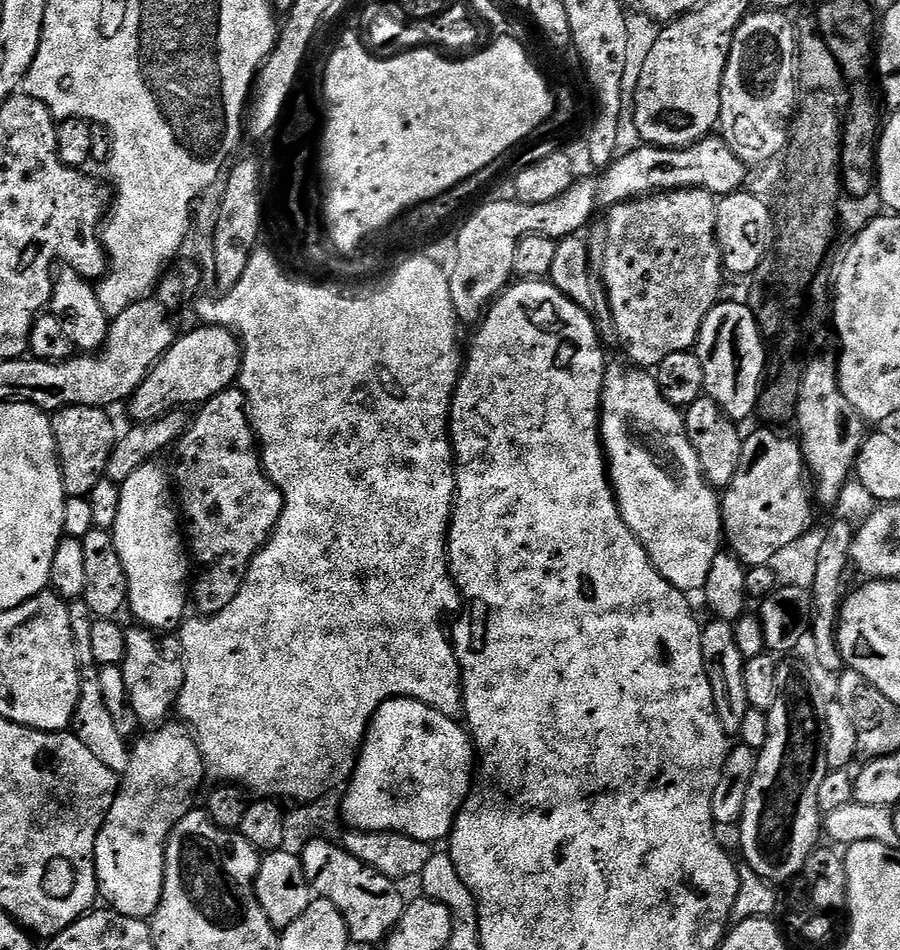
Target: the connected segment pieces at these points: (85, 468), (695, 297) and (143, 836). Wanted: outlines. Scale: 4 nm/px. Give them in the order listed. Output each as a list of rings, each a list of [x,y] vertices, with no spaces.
[[[70,406],[61,408],[51,417],[56,455],[60,457],[60,473],[65,497],[87,497],[94,490],[94,486],[98,486],[98,482],[105,479],[112,447],[118,439],[118,431],[116,432],[108,415],[109,413],[103,408]]]
[[[683,188],[677,192],[657,192],[650,196],[642,196],[639,200],[628,200],[625,204],[614,204],[607,209],[608,225],[604,228],[604,261],[601,264],[599,261],[598,272],[602,277],[603,288],[608,292],[615,328],[614,336],[620,339],[625,354],[632,359],[629,361],[641,369],[655,369],[656,365],[662,362],[662,358],[670,358],[670,354],[675,352],[689,351],[700,337],[700,327],[706,318],[706,314],[710,314],[712,307],[721,299],[720,287],[724,284],[726,273],[724,271],[724,260],[720,256],[720,248],[716,245],[717,203],[717,197],[708,192],[703,192],[700,188]]]
[[[165,722],[155,730],[145,731],[131,745],[132,761],[127,772],[123,773],[120,791],[112,797],[110,810],[104,813],[104,824],[96,839],[96,882],[99,895],[108,899],[107,907],[111,911],[139,920],[152,917],[160,904],[164,885],[164,847],[168,844],[168,835],[193,807],[192,795],[199,790],[200,783],[206,780],[204,759],[193,733],[183,723],[172,723]]]

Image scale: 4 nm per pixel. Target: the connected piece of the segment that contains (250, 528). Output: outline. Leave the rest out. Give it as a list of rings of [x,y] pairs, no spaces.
[[[233,386],[222,390],[222,394],[214,394],[214,398],[199,405],[197,412],[200,413],[191,417],[187,430],[174,445],[174,488],[178,493],[178,508],[186,525],[186,544],[194,565],[190,596],[197,613],[213,616],[226,610],[226,606],[234,602],[238,590],[242,590],[242,582],[252,560],[268,543],[276,528],[284,509],[284,499],[278,486],[274,486],[264,473],[256,433],[252,431],[252,422],[248,419],[248,403],[239,387]]]

